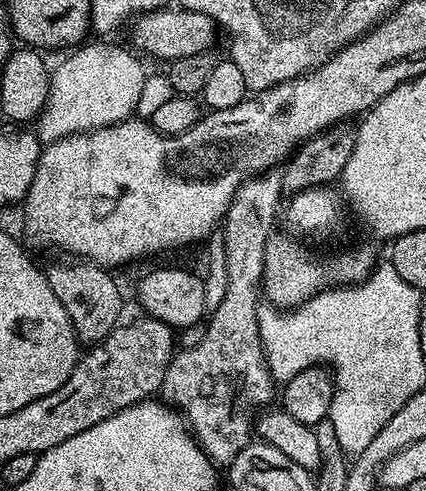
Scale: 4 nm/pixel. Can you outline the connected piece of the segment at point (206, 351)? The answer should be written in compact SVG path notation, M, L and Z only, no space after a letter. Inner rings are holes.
M278 171L260 173L257 177L245 181L236 191L220 227L224 237L223 253L226 263L226 287L224 283L220 305L214 313L209 314L202 338L187 349L179 348L171 357L160 390L161 400L182 414L191 433L200 434L202 448L210 456L210 460L219 467L229 466L230 462L236 459L236 455L240 455L240 451L244 451L244 447L251 444L252 434L256 429L256 414L265 410L273 402L270 400L273 397L275 400L276 397L276 381L266 364L265 352L262 350L257 311L260 304L259 286L262 284L262 273L266 270L266 248L275 232L274 220L277 217L279 220L283 205L282 174ZM202 385L210 385L206 389L206 398L203 401Z

